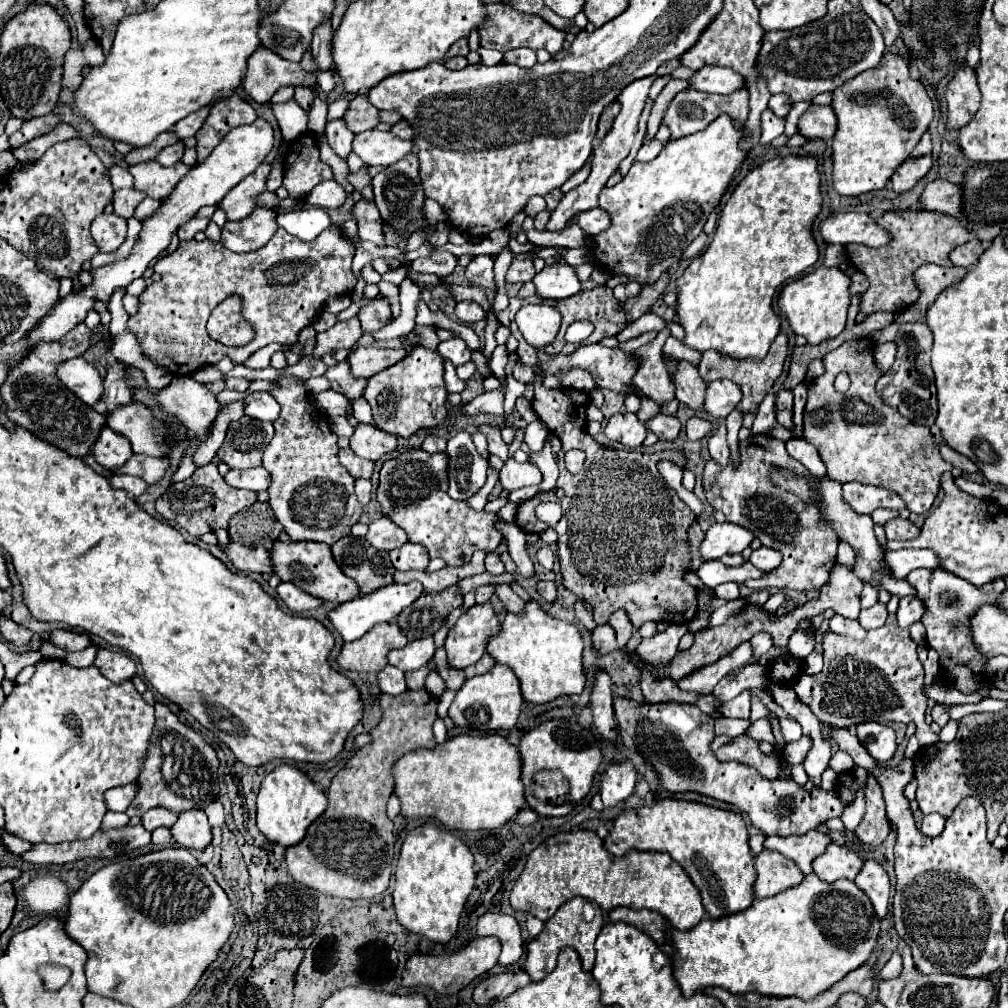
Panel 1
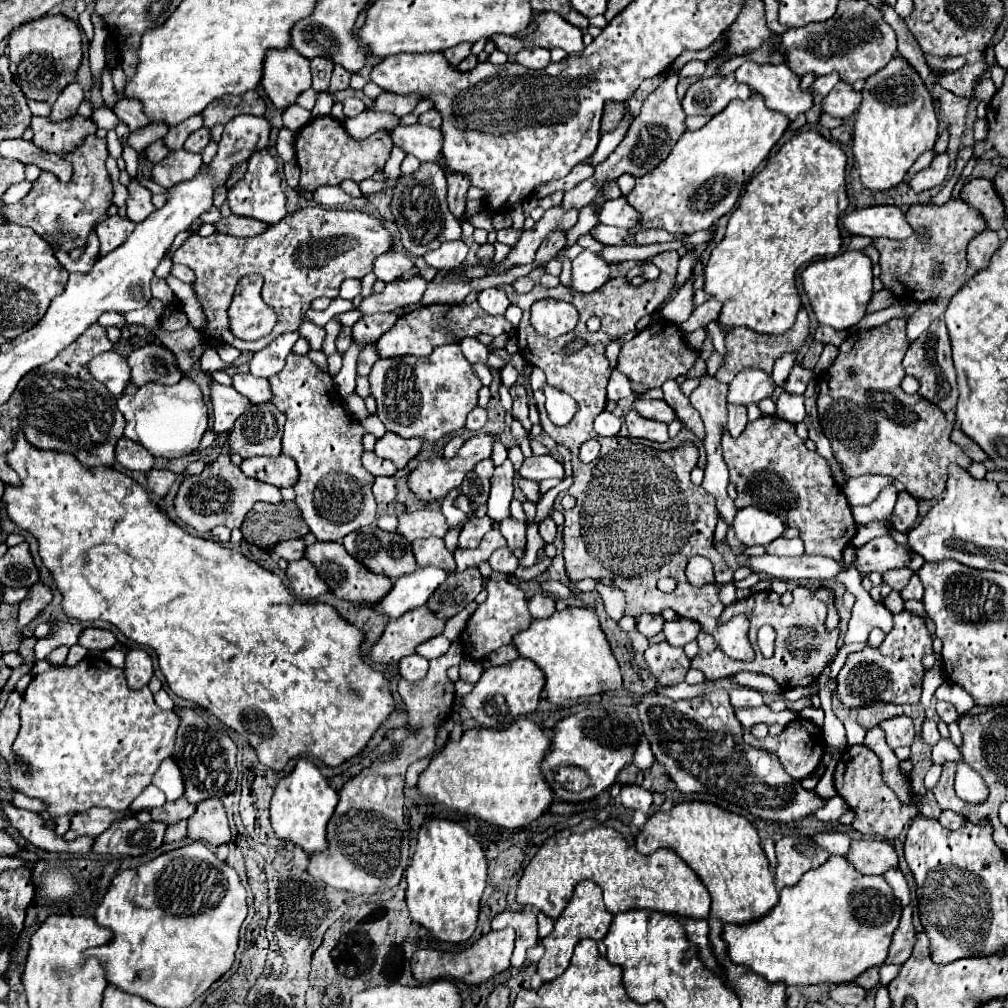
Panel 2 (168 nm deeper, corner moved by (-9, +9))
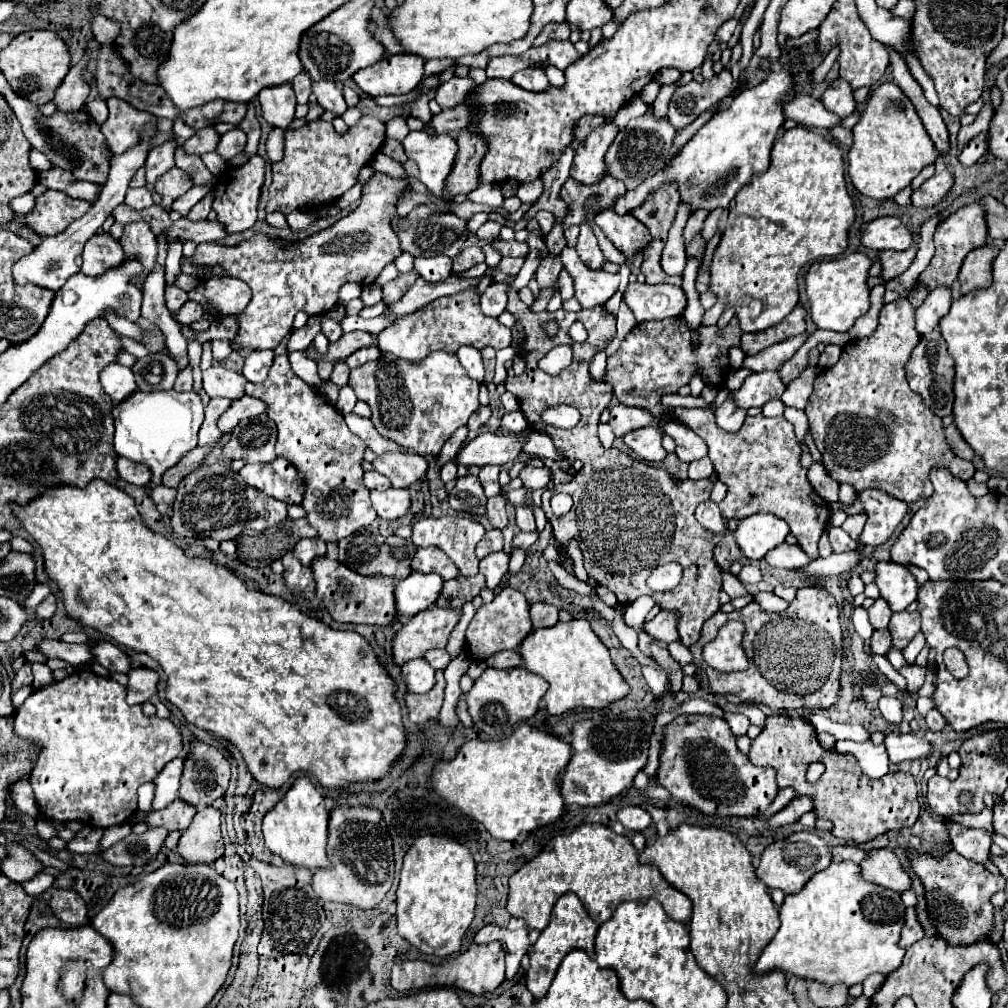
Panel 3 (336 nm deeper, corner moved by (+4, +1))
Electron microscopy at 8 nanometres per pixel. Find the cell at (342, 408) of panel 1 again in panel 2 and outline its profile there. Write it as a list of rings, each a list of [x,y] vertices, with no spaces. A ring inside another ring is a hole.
[[[356,393],[348,395],[348,397],[344,397],[344,401],[346,401],[346,407],[348,407],[348,411],[350,411],[350,415],[354,419],[362,421],[362,419],[366,419],[370,415],[368,409],[366,409],[366,405],[364,405],[364,399],[360,395],[356,395]]]

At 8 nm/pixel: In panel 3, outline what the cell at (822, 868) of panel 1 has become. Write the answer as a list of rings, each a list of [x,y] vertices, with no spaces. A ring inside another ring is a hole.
[[[869,849],[867,857],[859,863],[861,877],[875,885],[893,889],[893,891],[905,891],[911,887],[911,877],[907,871],[903,871],[899,859],[889,849]]]

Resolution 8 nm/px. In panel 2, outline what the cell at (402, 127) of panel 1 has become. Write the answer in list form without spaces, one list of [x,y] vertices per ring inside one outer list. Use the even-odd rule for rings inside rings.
[[[432,109],[432,111],[428,111],[428,113],[424,113],[424,115],[420,115],[420,123],[424,123],[424,125],[430,125],[430,127],[440,127],[442,125],[442,115],[440,115],[440,111],[436,111],[436,109]]]

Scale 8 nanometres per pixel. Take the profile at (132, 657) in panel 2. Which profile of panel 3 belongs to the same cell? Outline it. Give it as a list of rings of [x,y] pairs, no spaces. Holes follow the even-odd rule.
[[[137,667],[137,669],[131,669],[127,677],[129,677],[129,683],[127,683],[127,703],[129,705],[135,705],[135,703],[141,705],[157,693],[159,675],[155,671]]]

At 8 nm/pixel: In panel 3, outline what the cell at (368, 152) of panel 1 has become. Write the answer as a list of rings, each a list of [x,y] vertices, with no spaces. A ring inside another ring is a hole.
[[[425,129],[409,131],[409,135],[401,141],[405,155],[415,161],[419,169],[419,181],[427,185],[427,189],[441,197],[445,179],[451,171],[457,143],[451,135],[429,135]]]

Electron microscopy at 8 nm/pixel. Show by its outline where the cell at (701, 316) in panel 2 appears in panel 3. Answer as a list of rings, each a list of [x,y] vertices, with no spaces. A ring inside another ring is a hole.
[[[715,303],[715,305],[711,307],[711,309],[707,309],[707,311],[705,311],[705,315],[703,315],[703,321],[701,321],[701,325],[703,325],[703,327],[715,325],[715,323],[717,323],[717,319],[721,317],[723,309],[725,309],[725,305],[723,305],[723,303]]]

